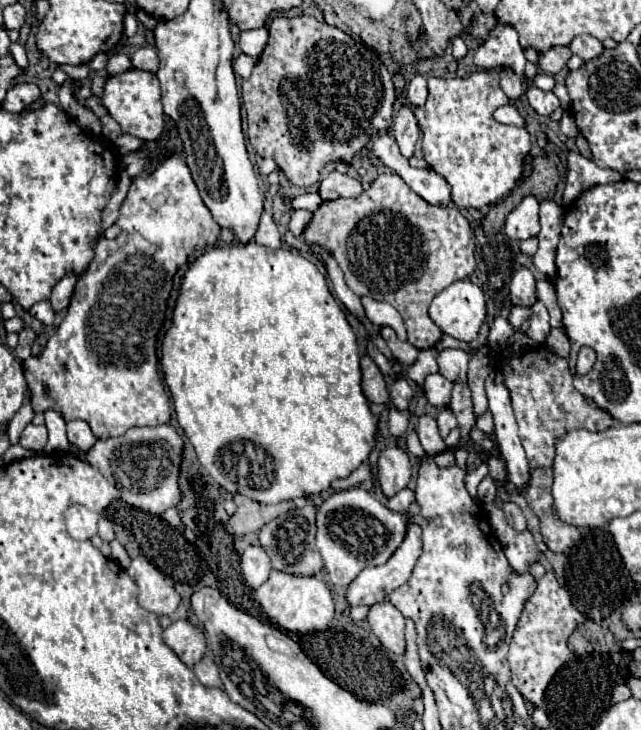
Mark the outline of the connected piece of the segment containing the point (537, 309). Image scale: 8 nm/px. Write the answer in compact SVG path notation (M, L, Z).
M537 300L537 302L531 306L531 310L533 310L533 316L531 316L531 326L529 326L529 330L527 330L527 336L529 336L533 342L543 344L545 338L549 336L549 332L551 332L547 308L545 308L545 304L543 304L541 300Z

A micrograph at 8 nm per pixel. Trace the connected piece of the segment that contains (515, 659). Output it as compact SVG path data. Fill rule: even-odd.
M547 572L539 580L535 594L525 602L523 614L517 622L517 628L509 644L509 666L513 672L513 684L525 700L533 702L535 706L541 704L543 692L555 676L555 672L571 660L567 638L583 620L583 614L571 604L569 592L559 586L553 572Z

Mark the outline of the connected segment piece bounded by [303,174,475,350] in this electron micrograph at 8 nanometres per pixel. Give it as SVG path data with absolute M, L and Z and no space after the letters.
M383 174L357 198L341 198L323 202L315 212L307 228L303 230L307 244L323 246L333 254L339 268L345 274L347 286L357 296L369 296L377 302L389 302L403 316L407 324L409 342L423 350L433 348L441 338L441 330L431 322L427 308L429 302L457 280L465 280L475 270L475 244L471 244L471 226L457 206L433 206L419 198L397 174Z

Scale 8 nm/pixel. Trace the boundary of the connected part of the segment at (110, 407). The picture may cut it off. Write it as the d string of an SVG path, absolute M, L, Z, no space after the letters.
M179 154L157 164L149 178L131 184L131 190L119 208L117 226L121 228L121 234L113 242L101 242L95 246L93 262L97 264L97 270L93 272L91 262L85 274L79 276L67 316L59 324L57 334L49 338L41 356L23 360L33 412L43 414L55 410L65 422L85 420L95 438L121 436L133 426L161 426L169 422L171 406L157 372L155 342L165 320L165 302L169 298L171 280L193 250L215 244L221 232L199 196L185 158Z

